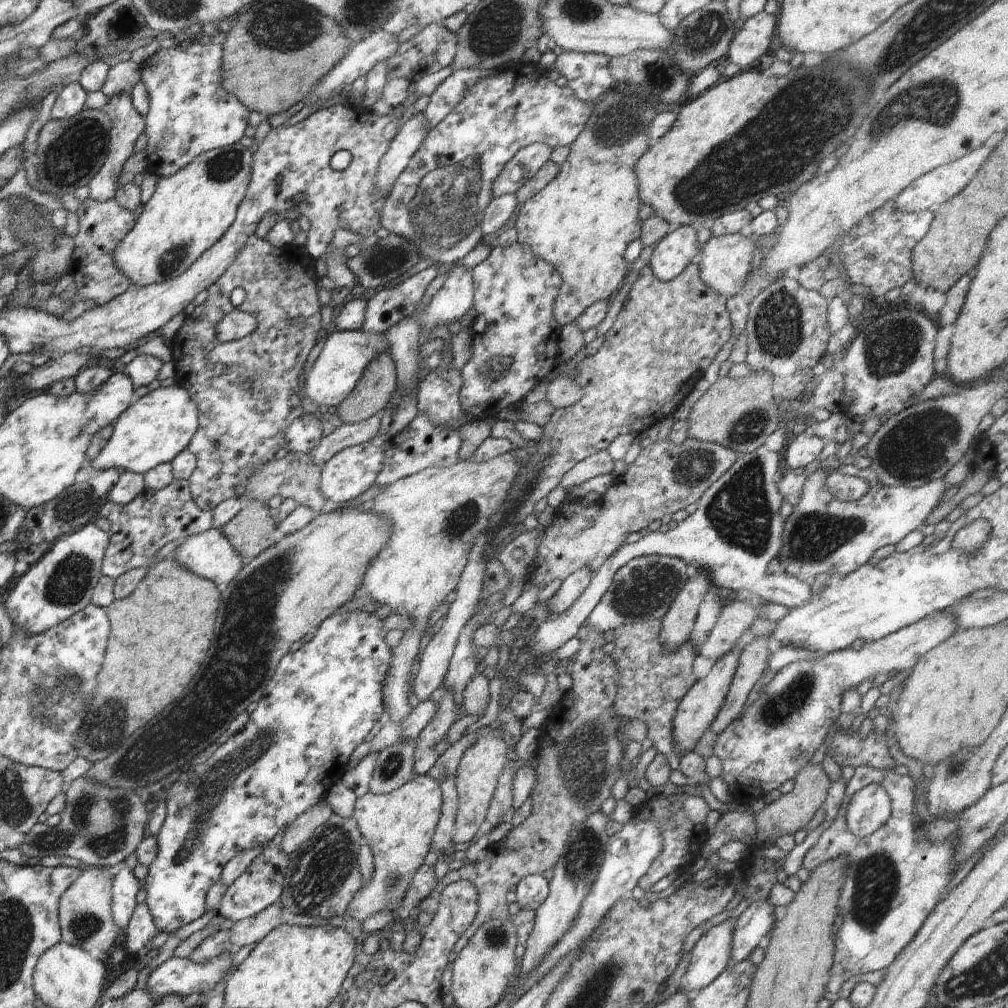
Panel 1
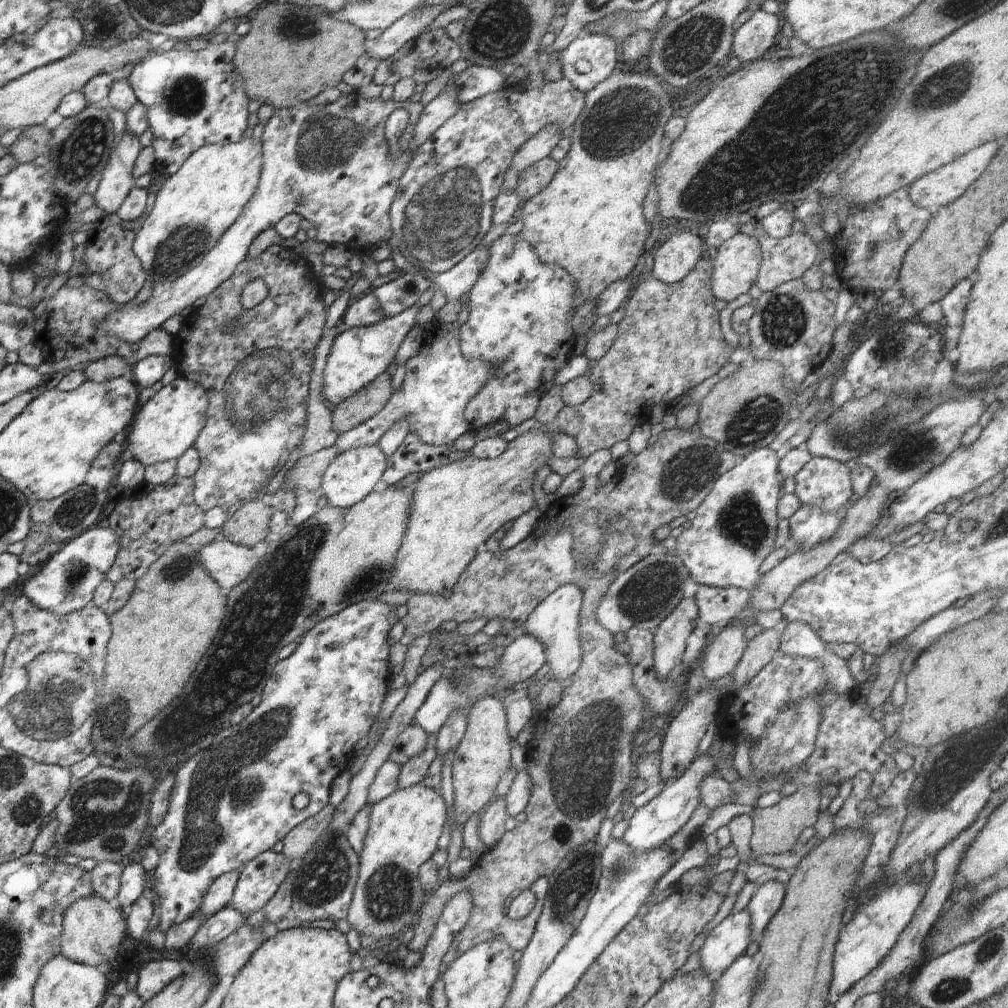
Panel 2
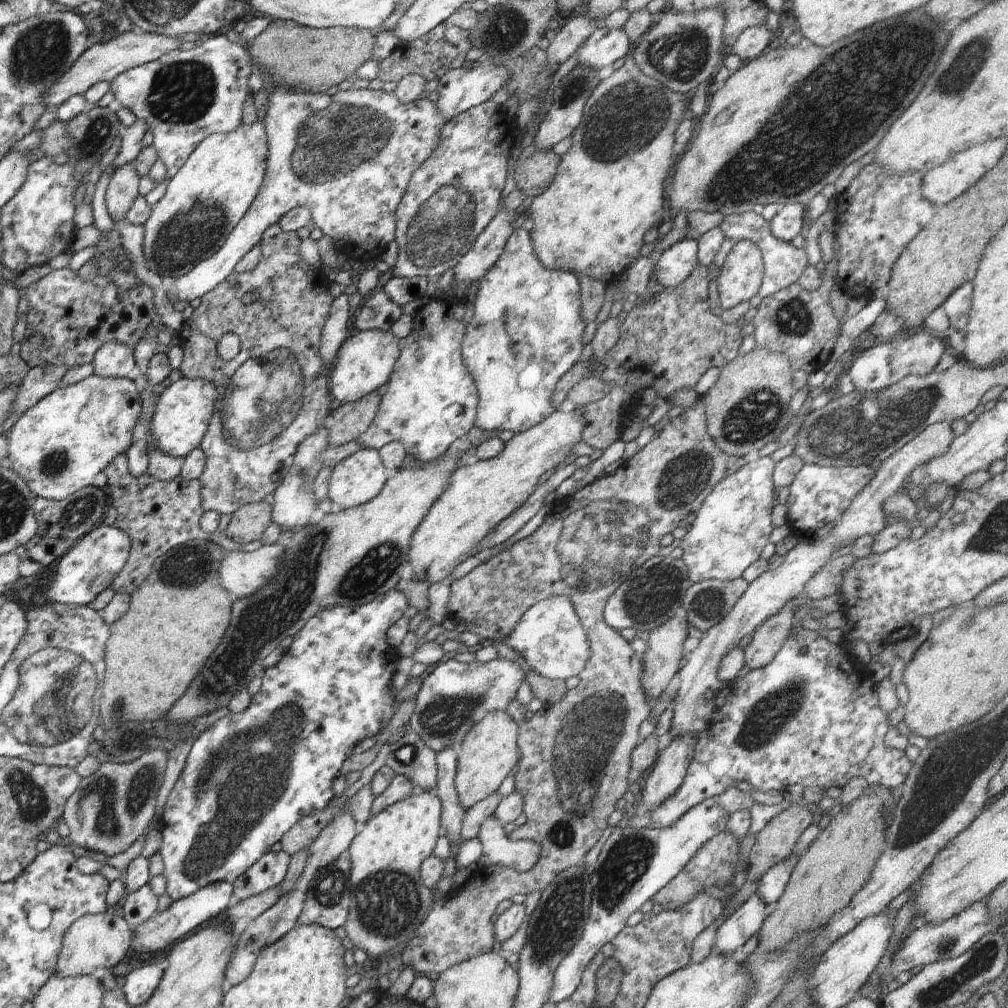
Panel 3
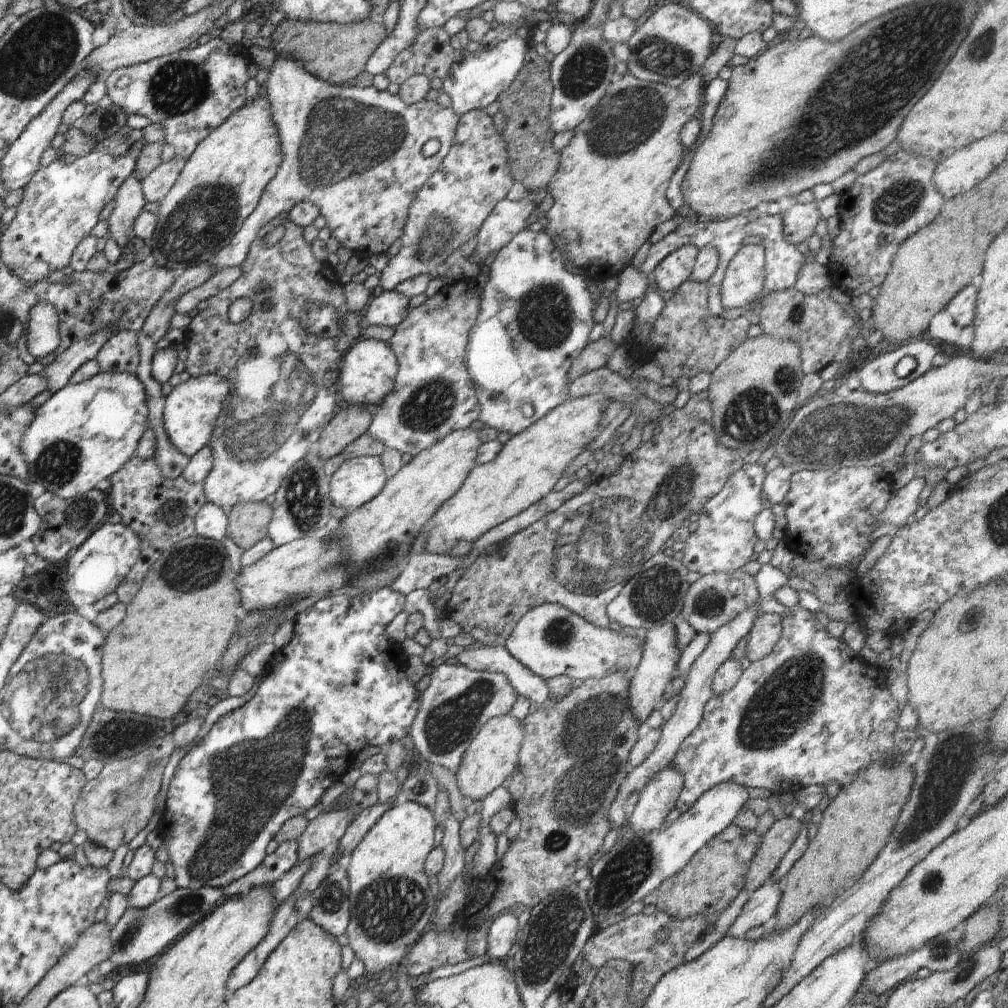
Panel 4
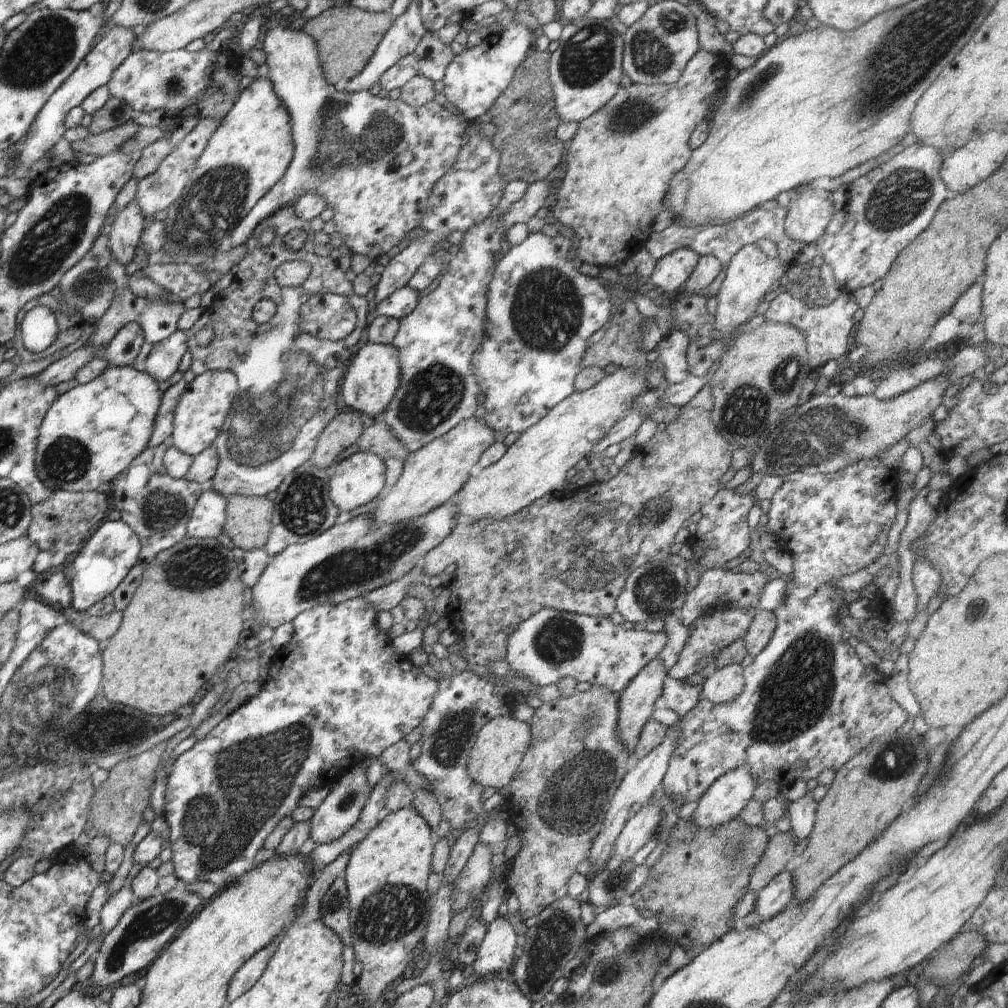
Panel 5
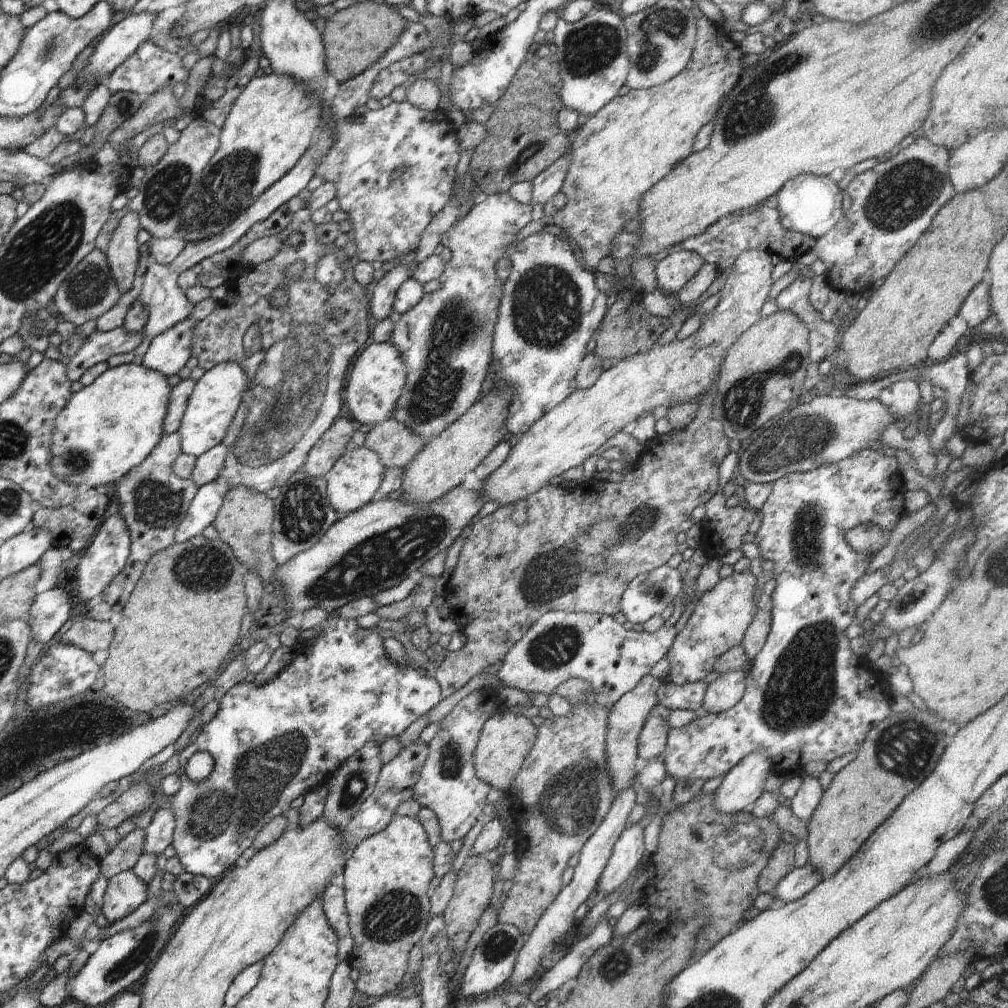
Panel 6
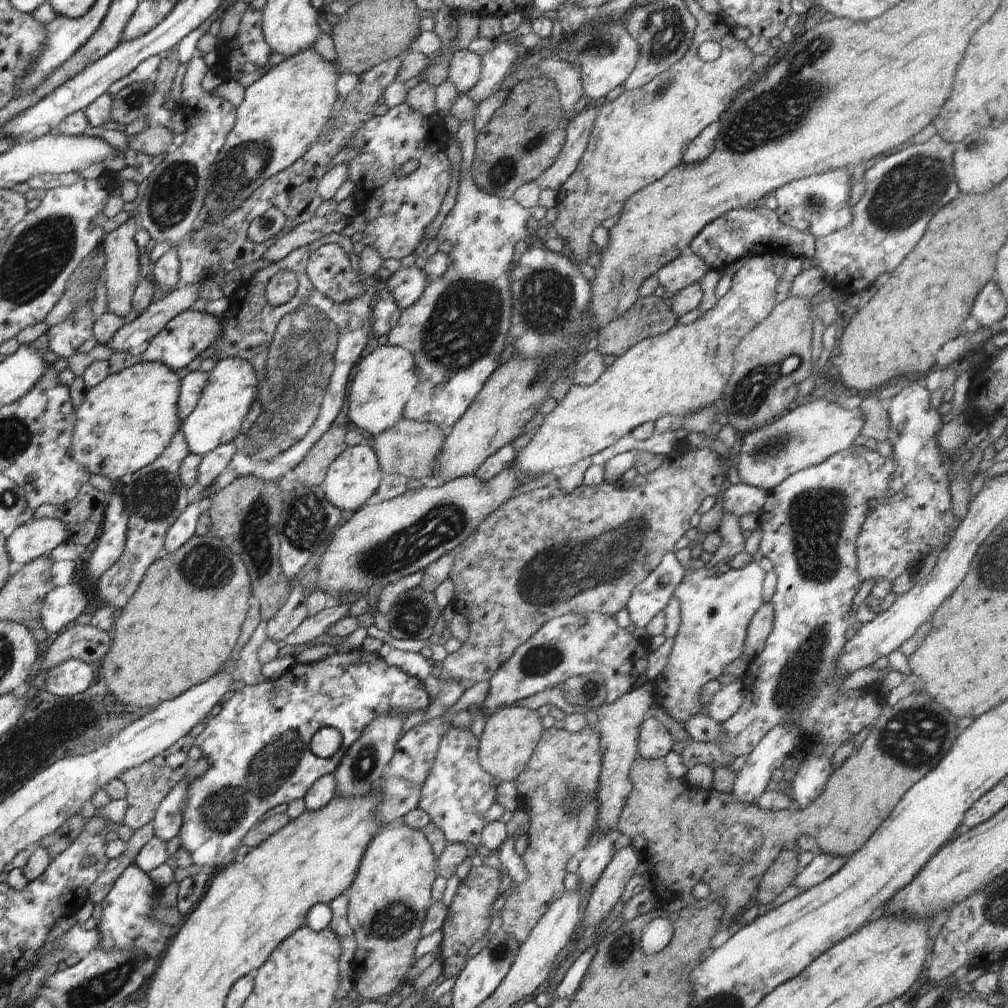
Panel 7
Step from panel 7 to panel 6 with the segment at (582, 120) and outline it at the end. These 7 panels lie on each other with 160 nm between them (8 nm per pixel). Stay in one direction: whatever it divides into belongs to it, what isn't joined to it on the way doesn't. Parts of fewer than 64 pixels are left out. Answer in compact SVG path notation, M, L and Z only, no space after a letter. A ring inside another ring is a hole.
M569 149L565 156L556 160L552 166L546 168L534 181L532 181L532 202L530 205L545 205L549 200L561 192L566 172L570 165Z

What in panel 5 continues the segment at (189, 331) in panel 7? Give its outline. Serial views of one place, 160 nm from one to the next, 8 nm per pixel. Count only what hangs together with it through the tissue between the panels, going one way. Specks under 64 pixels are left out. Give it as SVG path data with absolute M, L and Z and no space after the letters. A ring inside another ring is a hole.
M177 330L166 340L154 344L146 358L145 372L157 383L168 380L179 370L181 359L187 348L187 332Z

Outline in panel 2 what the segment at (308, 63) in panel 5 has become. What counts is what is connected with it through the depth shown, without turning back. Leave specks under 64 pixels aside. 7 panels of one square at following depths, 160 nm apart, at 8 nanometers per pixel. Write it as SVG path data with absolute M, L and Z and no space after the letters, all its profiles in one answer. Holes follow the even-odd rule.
M358 92L341 94L339 98L326 105L307 105L307 102L289 109L275 108L273 116L264 125L261 136L262 168L259 183L254 196L248 201L234 224L220 237L216 246L207 252L202 260L192 270L185 272L176 280L162 281L153 284L153 293L142 305L119 305L109 313L101 327L117 339L125 340L131 345L142 340L150 331L160 328L160 325L175 314L180 314L184 308L214 292L225 280L228 280L235 268L247 257L252 241L262 231L272 228L286 215L298 213L317 229L317 241L327 245L347 245L352 240L360 240L360 246L376 246L380 242L390 241L393 236L390 209L394 202L398 181L402 178L407 164L414 154L409 155L413 148L413 136L416 123L425 106L412 102L410 99L396 102L388 100L366 99ZM404 108L409 114L409 123L399 137L397 145L403 153L396 158L391 155L388 141L384 137L384 124L396 110Z

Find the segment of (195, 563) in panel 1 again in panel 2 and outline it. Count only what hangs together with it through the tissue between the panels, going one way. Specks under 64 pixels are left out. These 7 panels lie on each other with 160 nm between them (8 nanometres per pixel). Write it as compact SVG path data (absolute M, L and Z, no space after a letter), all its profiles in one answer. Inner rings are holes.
M224 537L198 547L198 556L206 572L225 591L244 582L259 563L252 547L233 543Z

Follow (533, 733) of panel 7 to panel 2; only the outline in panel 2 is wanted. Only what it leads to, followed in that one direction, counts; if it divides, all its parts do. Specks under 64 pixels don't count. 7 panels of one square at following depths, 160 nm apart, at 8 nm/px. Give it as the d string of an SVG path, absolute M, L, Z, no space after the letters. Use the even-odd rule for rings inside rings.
M496 696L481 698L467 714L467 729L452 762L453 812L459 825L463 826L472 815L483 812L492 801L500 779L512 766L513 743L502 700Z

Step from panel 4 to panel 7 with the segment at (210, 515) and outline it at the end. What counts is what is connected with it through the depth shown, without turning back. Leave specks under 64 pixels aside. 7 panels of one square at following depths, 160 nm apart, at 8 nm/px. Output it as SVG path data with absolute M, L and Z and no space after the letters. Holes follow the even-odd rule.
M202 498L190 504L178 520L170 526L165 538L164 553L177 552L180 546L184 546L188 540L196 535L196 526L202 514L206 514L210 500Z

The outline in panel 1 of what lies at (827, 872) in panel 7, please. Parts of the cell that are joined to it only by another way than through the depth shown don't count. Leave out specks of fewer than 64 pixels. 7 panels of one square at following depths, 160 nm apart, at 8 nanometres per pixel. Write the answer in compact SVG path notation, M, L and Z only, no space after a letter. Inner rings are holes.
M737 918L713 926L694 945L688 969L683 977L687 996L711 985L731 964L731 942Z

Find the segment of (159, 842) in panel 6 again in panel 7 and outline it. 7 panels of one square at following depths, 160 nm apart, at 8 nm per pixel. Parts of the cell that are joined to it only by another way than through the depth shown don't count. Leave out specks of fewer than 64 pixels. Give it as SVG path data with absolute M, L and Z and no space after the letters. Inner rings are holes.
M188 773L183 780L180 780L171 792L160 802L156 817L152 820L154 836L162 842L168 843L179 834L182 827L182 812L186 804L188 784L194 778Z

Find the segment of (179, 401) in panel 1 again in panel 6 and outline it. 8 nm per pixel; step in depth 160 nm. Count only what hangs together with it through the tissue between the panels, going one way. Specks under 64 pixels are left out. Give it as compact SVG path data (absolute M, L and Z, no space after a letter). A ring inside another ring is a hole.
M224 362L206 371L196 382L192 395L188 398L179 434L182 453L198 458L214 446L220 445L228 428L243 403L243 393L247 391L247 376L234 362Z

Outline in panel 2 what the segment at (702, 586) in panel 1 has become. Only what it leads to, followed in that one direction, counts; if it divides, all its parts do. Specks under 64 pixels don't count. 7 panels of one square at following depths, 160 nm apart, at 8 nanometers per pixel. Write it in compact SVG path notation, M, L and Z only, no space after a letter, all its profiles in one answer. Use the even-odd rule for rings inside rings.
M687 595L657 626L653 636L653 659L659 681L666 681L672 668L680 664L687 638L699 624L698 611L696 601Z

